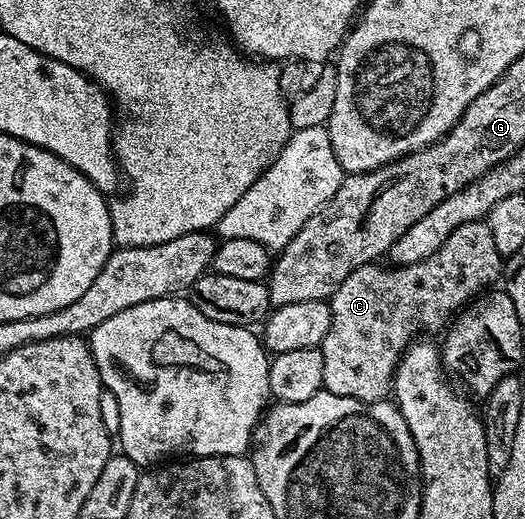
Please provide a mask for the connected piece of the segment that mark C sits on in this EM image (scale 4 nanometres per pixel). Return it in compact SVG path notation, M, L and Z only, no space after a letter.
M479 220L465 222L462 226L456 227L452 236L444 240L439 250L416 264L382 265L370 262L366 266L356 268L350 273L348 280L344 280L344 284L338 286L337 292L330 295L328 301L332 312L332 324L320 347L324 356L323 387L333 394L363 398L365 402L385 399L391 393L398 362L411 342L421 335L418 334L421 330L441 331L467 303L489 291L497 283L494 281L497 278L499 281L503 277L504 255L492 240L489 221Z

